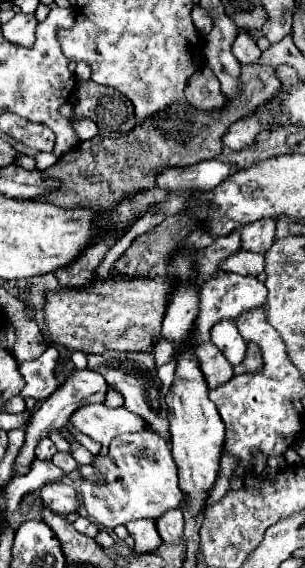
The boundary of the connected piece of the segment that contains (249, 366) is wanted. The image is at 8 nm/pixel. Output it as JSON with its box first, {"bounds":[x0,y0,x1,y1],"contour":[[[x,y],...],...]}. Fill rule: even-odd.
{"bounds":[234,344,262,374],"contour":[[[248,344],[248,352],[244,356],[244,362],[238,364],[234,368],[236,374],[244,374],[244,372],[254,372],[254,370],[260,370],[262,368],[262,356],[260,356],[260,350],[256,344]]]}

